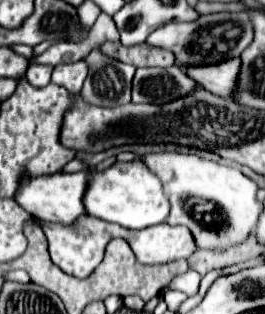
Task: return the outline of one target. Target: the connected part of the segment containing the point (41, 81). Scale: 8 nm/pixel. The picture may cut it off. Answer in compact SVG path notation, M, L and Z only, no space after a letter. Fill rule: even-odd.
M32 64L32 66L26 70L24 78L26 78L32 86L36 86L36 88L44 88L44 86L50 84L50 74L52 74L52 66Z

